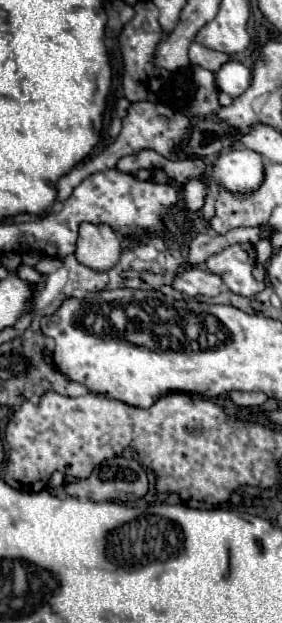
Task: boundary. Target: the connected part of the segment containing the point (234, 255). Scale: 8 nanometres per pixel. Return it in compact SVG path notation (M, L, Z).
M231 244L223 248L219 254L213 254L205 260L209 272L221 276L223 284L237 296L255 296L265 284L257 282L251 274L255 266L257 254L253 244Z

